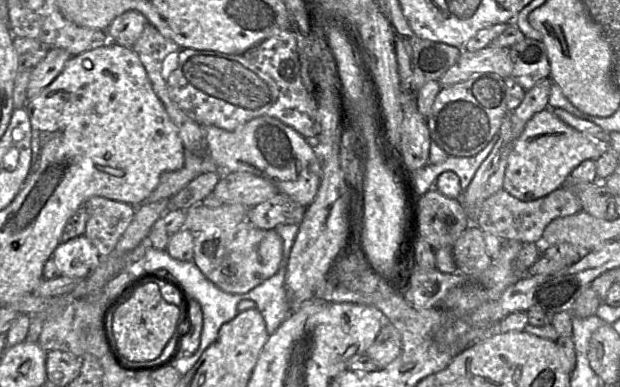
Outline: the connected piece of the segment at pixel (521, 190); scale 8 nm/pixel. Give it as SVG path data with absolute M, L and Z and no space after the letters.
M549 107L536 113L525 125L523 132L513 142L504 175L503 189L521 201L533 201L561 188L571 172L583 161L597 160L604 146L559 119Z

